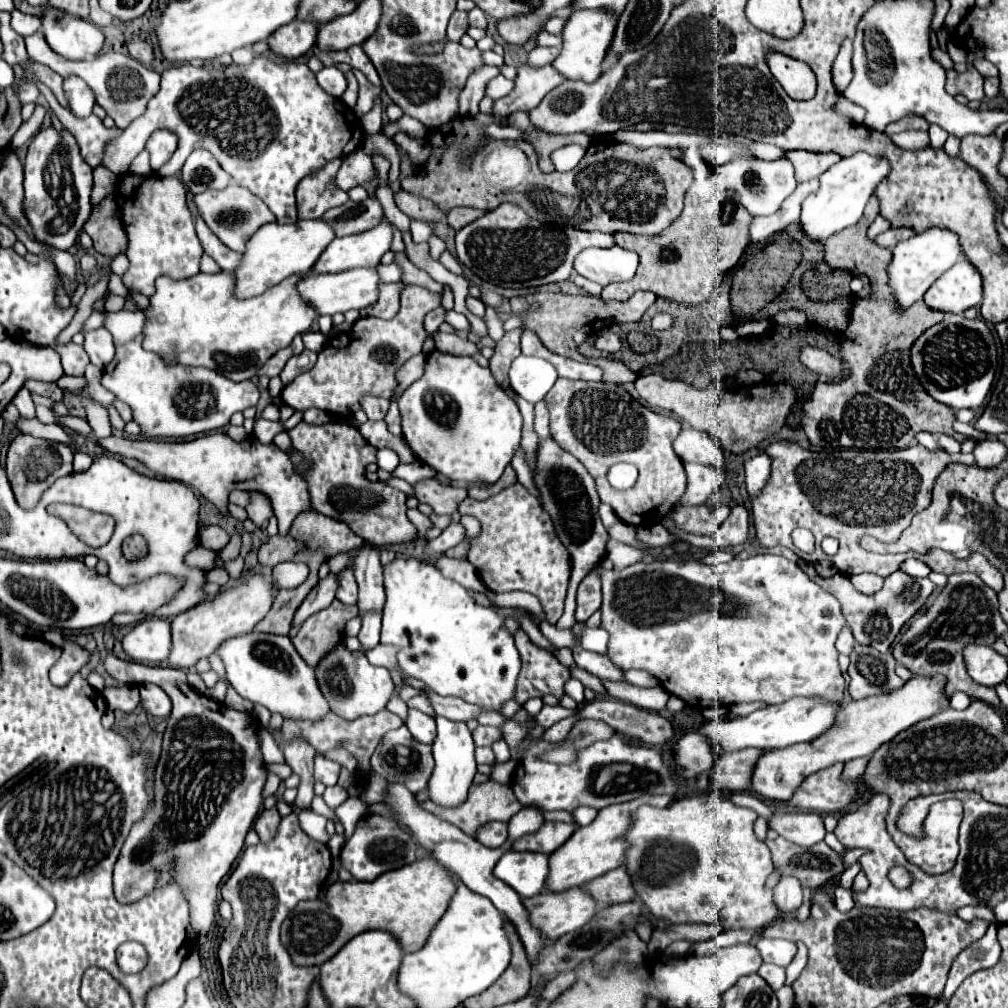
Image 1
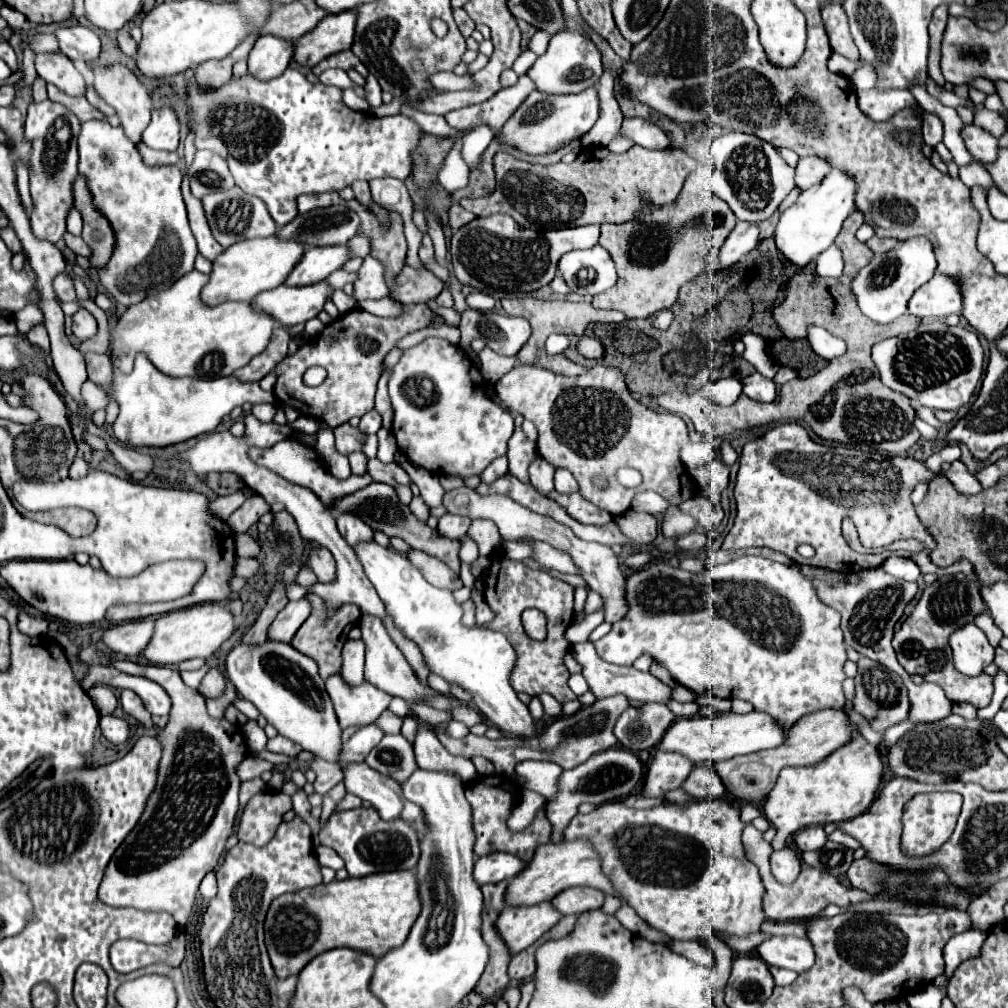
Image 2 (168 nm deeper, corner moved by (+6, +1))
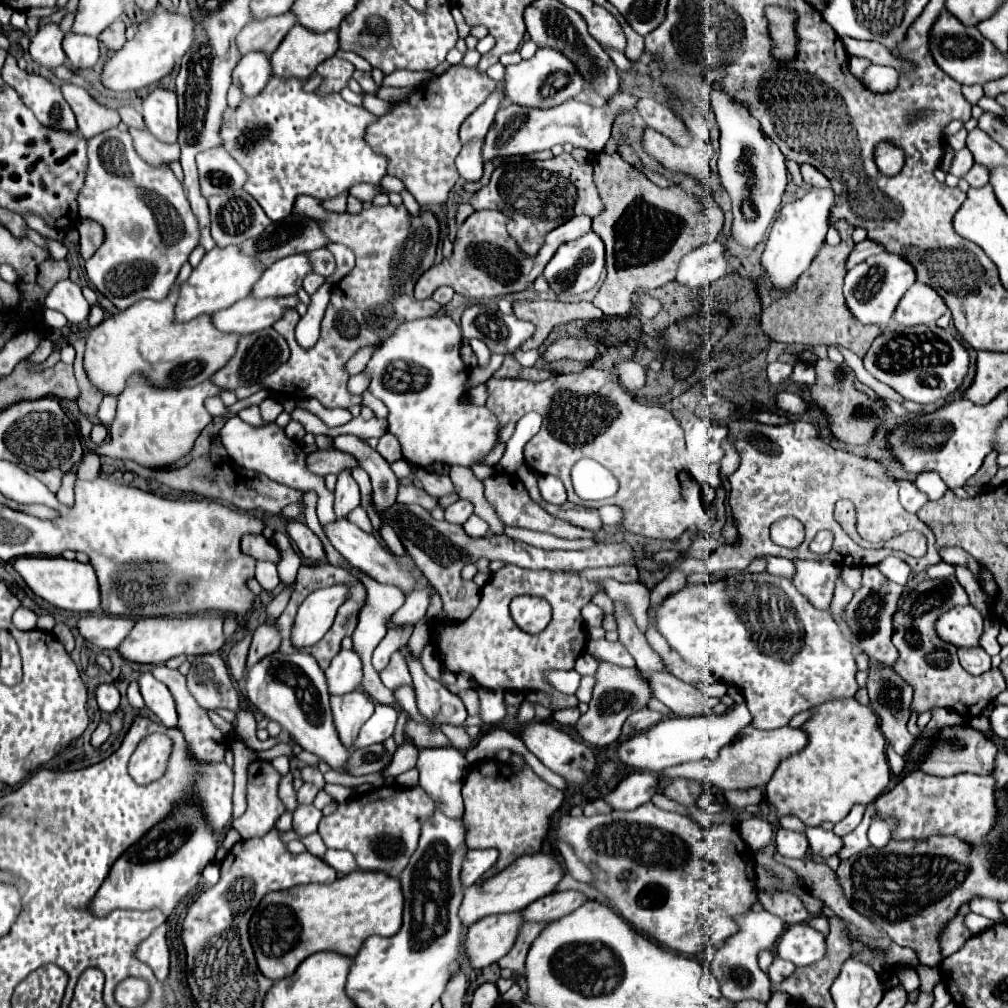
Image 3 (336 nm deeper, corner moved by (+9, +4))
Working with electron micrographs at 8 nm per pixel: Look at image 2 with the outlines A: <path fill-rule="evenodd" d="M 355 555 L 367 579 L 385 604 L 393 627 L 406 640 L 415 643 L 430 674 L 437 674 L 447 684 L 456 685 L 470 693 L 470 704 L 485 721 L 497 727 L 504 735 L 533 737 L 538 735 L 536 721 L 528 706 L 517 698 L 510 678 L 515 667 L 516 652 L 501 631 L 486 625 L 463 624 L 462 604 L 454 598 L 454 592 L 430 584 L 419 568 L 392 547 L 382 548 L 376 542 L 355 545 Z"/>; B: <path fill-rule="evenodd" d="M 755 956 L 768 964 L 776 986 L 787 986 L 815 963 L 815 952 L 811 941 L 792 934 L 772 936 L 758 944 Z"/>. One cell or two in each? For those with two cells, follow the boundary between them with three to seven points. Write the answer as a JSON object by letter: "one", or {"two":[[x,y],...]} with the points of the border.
{"A":"one","B":{"two":[[768,966],[774,965],[792,969],[797,973]]}}

